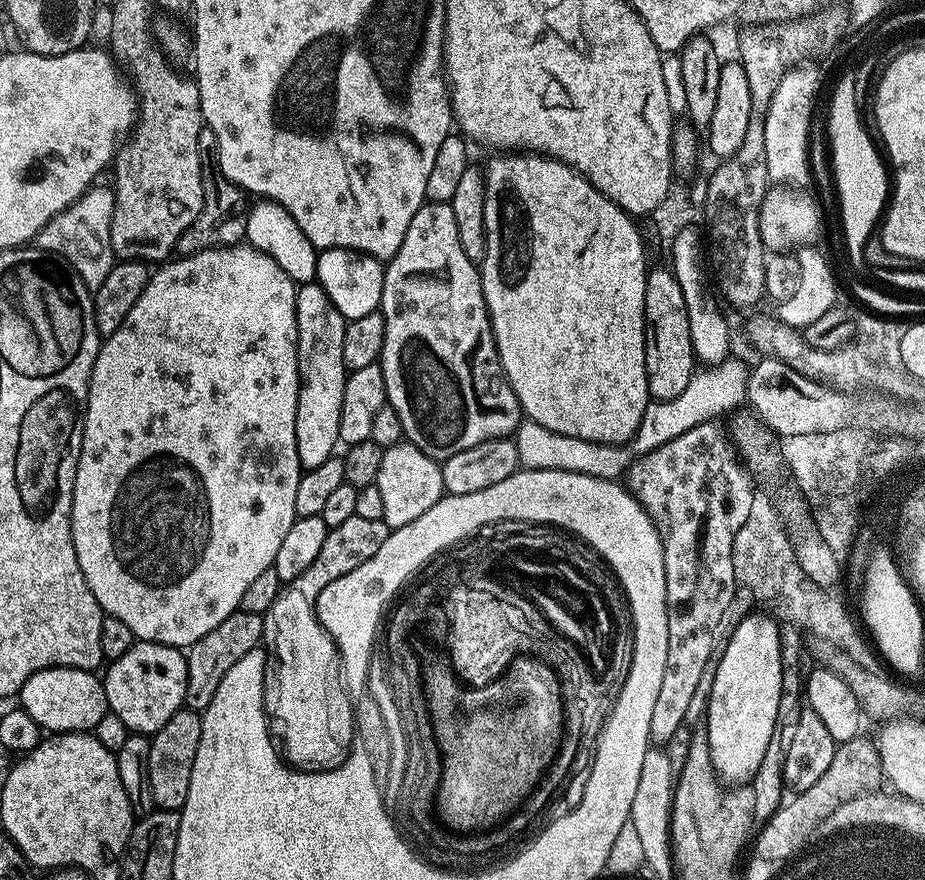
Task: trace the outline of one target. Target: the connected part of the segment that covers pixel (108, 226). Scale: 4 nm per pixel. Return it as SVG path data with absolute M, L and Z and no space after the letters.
M93 186L68 208L53 216L38 235L38 244L45 253L58 256L72 265L89 289L95 290L106 282L114 257L112 254L112 215L116 193L111 187Z

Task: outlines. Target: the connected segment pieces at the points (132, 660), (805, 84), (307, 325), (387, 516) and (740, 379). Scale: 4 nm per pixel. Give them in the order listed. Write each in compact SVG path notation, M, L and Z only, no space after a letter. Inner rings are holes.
M136 640L122 658L111 661L107 668L108 673L103 673L102 679L108 710L122 718L133 733L157 732L178 709L185 707L188 657L181 649Z
M801 66L788 72L782 80L770 104L764 125L766 126L766 166L769 177L776 182L800 182L810 176L808 156L808 127L812 124L812 103L816 100L816 87L820 76L815 67Z
M318 282L301 284L296 289L296 329L300 393L296 415L296 441L301 469L322 466L340 444L338 422L342 418L342 390L346 390L348 367L342 358L342 338L346 338L344 315L336 309Z
M407 442L384 449L382 466L378 466L375 484L382 494L383 519L389 529L401 528L406 526L406 522L414 522L414 518L426 514L426 510L430 510L430 506L434 506L434 502L445 495L440 464Z
M733 358L701 367L692 373L690 386L686 386L686 390L682 390L678 398L649 403L640 423L640 429L636 432L636 439L629 441L624 447L599 444L577 436L558 434L554 430L546 430L546 426L541 424L521 423L514 434L520 468L566 470L574 474L586 474L590 478L612 480L616 470L625 464L628 450L635 457L644 456L647 452L653 452L658 446L678 438L678 434L686 434L686 430L694 430L699 424L715 421L717 419L715 416L728 411L731 413L737 406L743 405L748 394L749 371L749 365L746 366L742 361L733 360ZM735 404L740 405L735 406Z

